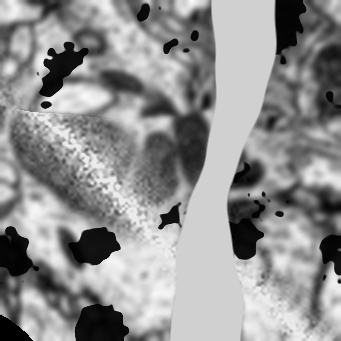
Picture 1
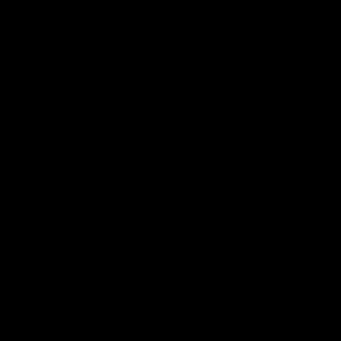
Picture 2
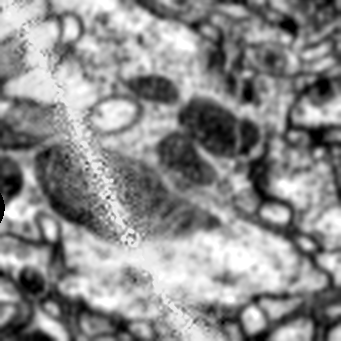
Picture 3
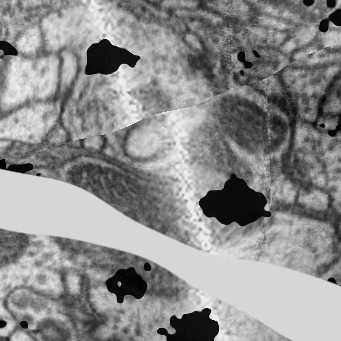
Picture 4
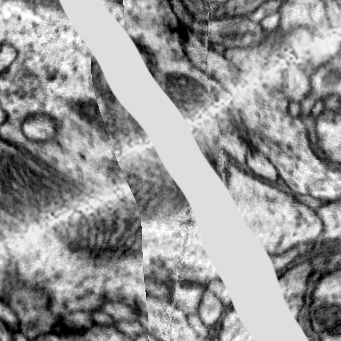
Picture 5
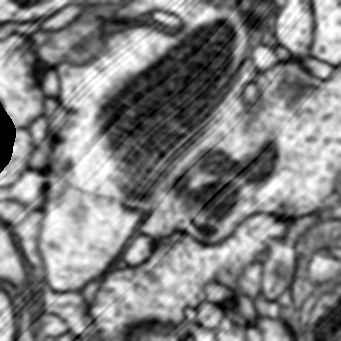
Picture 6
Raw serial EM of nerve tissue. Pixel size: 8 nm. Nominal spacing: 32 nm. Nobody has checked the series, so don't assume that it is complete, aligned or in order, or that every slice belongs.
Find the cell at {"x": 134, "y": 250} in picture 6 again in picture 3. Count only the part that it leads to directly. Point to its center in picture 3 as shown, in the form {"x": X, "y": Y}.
{"x": 273, "y": 212}

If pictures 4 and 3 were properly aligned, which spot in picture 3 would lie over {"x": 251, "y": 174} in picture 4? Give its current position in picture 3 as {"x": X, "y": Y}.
{"x": 212, "y": 177}

